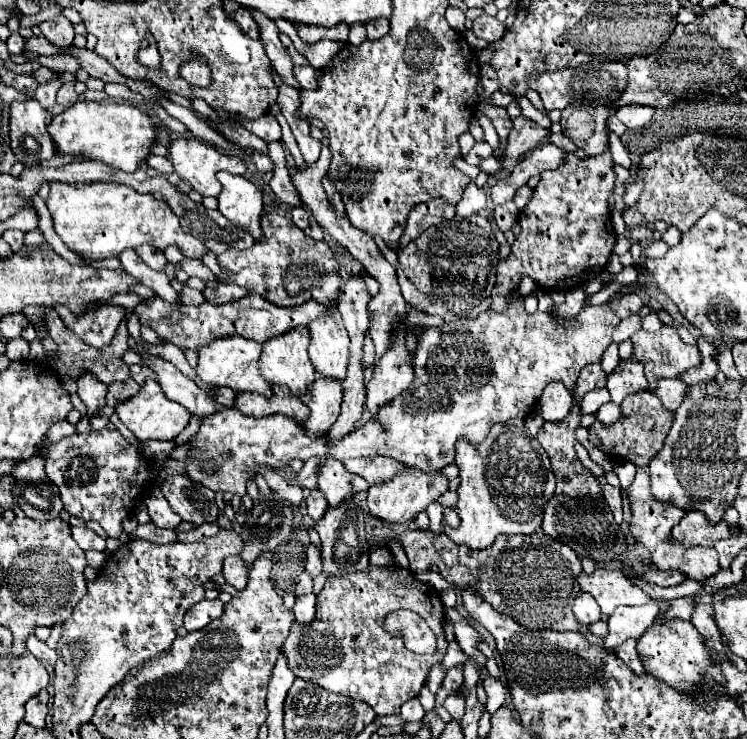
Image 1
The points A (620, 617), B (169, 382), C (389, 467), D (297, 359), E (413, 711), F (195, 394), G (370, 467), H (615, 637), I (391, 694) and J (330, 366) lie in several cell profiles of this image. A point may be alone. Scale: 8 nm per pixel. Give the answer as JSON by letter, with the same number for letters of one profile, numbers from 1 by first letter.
{"A":1,"B":2,"C":3,"D":4,"E":5,"F":2,"G":3,"H":1,"I":6,"J":7}

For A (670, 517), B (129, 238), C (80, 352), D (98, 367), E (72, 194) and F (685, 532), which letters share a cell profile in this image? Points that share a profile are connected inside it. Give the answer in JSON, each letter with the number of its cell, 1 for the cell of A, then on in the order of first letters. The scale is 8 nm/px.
{"A":1,"B":2,"C":3,"D":3,"E":2,"F":4}

